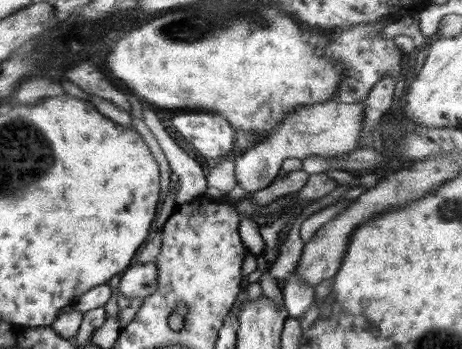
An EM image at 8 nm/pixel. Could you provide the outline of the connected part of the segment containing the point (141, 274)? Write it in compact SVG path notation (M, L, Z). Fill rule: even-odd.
M143 263L131 265L125 270L125 275L120 279L117 292L126 298L145 299L156 292L158 267L156 263Z

